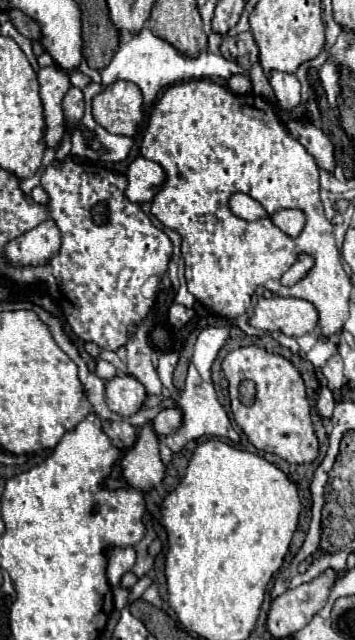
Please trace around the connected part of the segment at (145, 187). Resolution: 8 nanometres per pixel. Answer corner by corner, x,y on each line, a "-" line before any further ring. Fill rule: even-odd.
136,157
128,165
128,187
126,187
126,197
132,203
146,203
152,201
152,197
160,191
164,183
164,171
158,163
148,161
144,157

